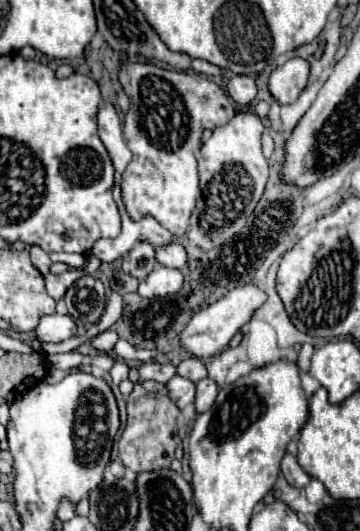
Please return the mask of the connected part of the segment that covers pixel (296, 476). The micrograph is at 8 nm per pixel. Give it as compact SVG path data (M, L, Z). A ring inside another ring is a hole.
M288 452L282 458L282 474L284 474L286 482L296 486L296 488L302 488L302 486L306 486L310 482L310 476L300 468L296 458L292 454L288 454Z

